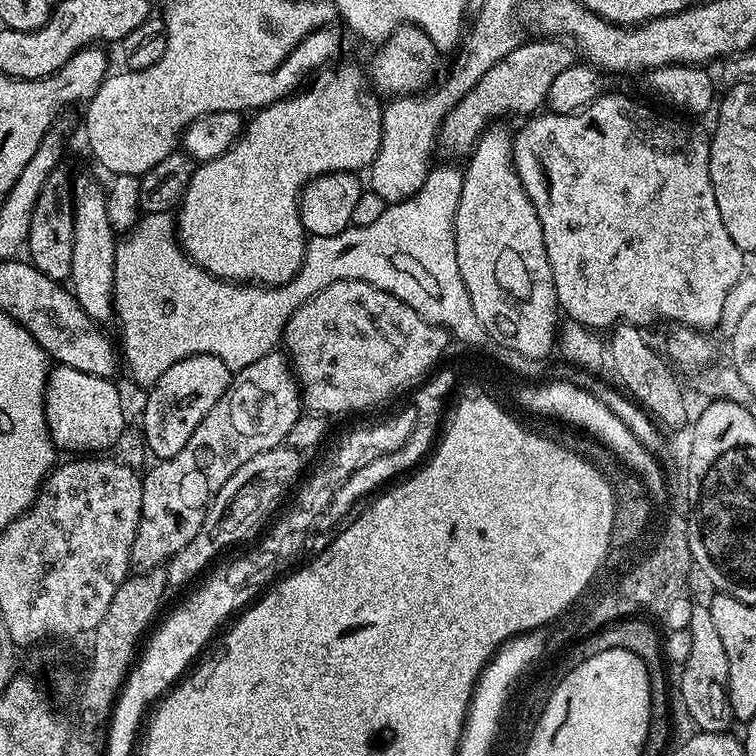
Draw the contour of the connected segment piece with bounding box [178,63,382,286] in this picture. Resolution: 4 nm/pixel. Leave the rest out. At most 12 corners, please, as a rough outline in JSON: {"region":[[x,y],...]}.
{"region":[[356,64],[259,109],[178,204],[211,276],[302,266],[300,191],[367,169],[381,101]]}

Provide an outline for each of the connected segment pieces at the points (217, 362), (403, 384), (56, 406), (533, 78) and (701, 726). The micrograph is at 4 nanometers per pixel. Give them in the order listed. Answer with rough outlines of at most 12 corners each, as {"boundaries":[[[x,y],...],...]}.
{"boundaries":[[[222,358],[174,362],[147,389],[142,435],[157,461],[186,446],[228,389]],[[339,280],[282,344],[309,413],[360,412],[440,364],[448,329]],[[49,371],[44,417],[57,449],[104,454],[126,431],[106,376]],[[532,39],[490,66],[446,114],[441,149],[467,157],[493,122],[527,117],[574,62]],[[707,606],[690,614],[680,700],[701,732],[728,732],[728,663]]]}

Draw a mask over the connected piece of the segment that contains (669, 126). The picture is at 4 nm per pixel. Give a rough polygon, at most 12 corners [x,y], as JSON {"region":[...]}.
{"region":[[628,96],[521,123],[559,311],[715,329],[745,275],[709,133]]}

